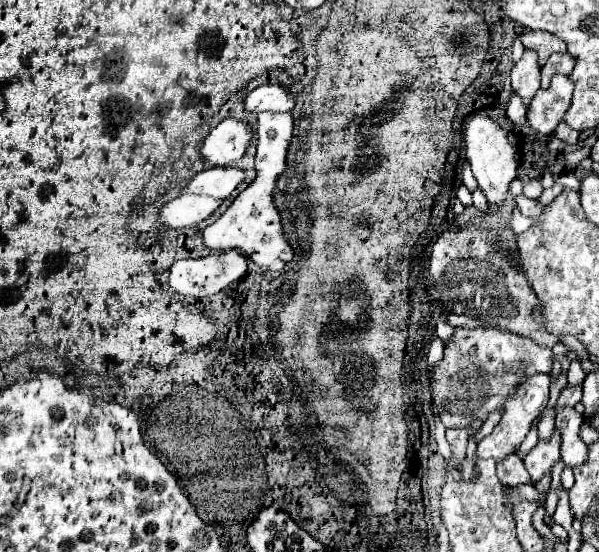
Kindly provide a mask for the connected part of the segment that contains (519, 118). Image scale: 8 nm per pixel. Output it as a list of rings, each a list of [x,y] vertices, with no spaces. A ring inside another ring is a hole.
[[[513,91],[511,99],[509,99],[509,109],[507,109],[507,117],[519,127],[525,123],[525,107],[523,107],[523,99]]]

